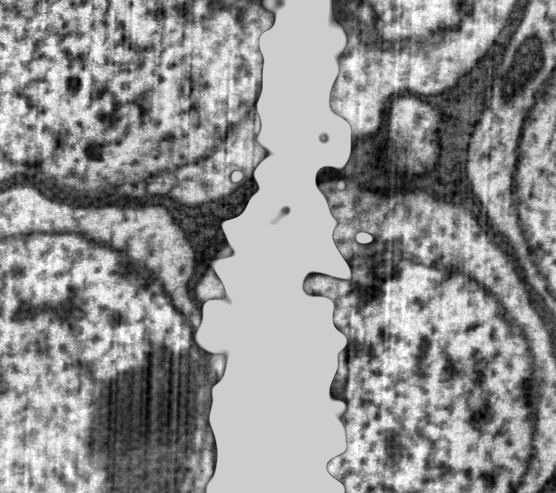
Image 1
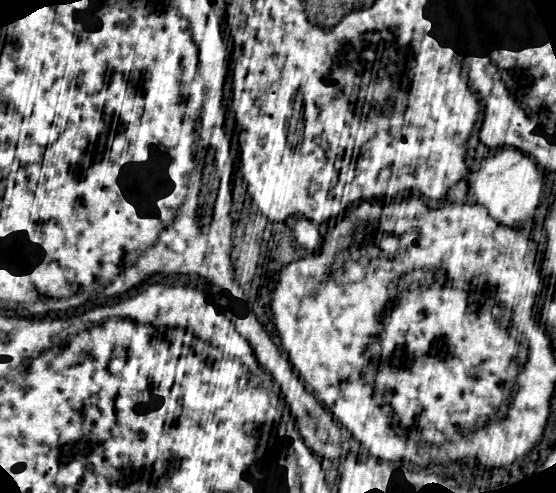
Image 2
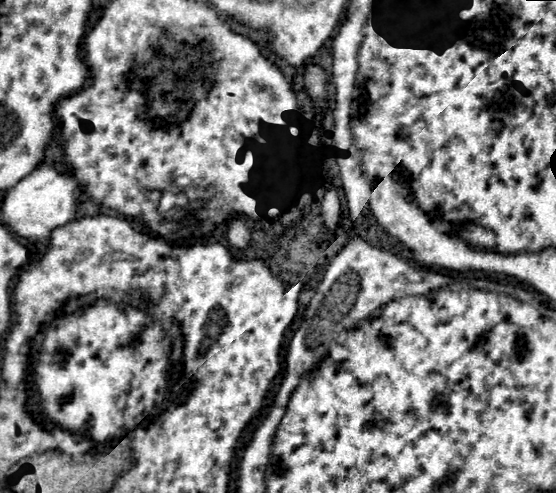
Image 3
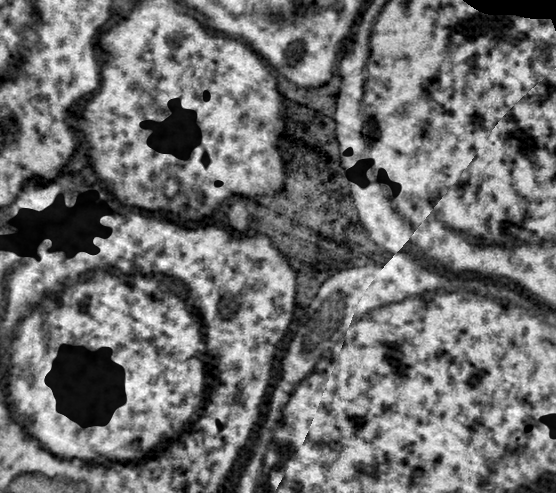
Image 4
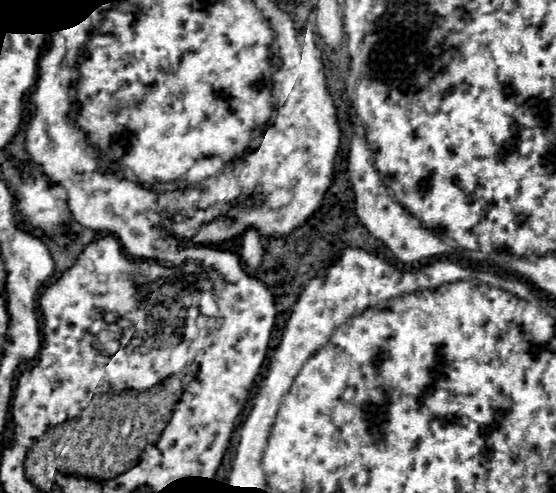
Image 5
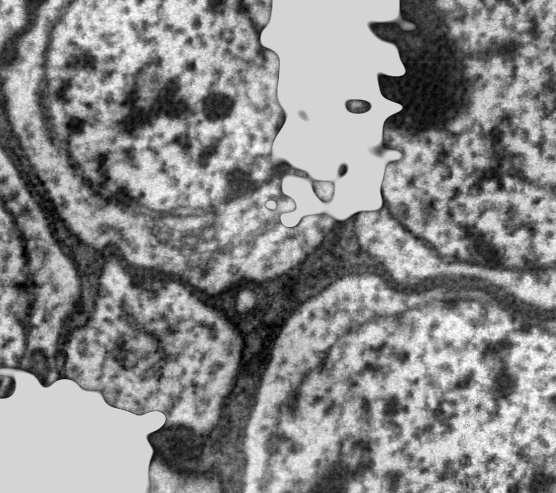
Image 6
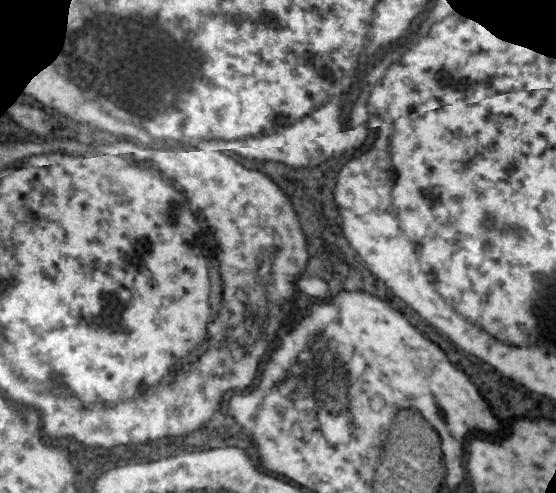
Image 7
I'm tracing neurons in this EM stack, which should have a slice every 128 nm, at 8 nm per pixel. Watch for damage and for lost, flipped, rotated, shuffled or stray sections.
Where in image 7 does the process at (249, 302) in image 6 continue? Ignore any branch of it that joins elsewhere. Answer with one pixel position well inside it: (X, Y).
(316, 286)

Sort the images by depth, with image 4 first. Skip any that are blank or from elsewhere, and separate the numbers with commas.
4, 3, 2, 5, 7, 6, 1

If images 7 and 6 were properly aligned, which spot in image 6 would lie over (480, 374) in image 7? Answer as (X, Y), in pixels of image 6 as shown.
(221, 469)

